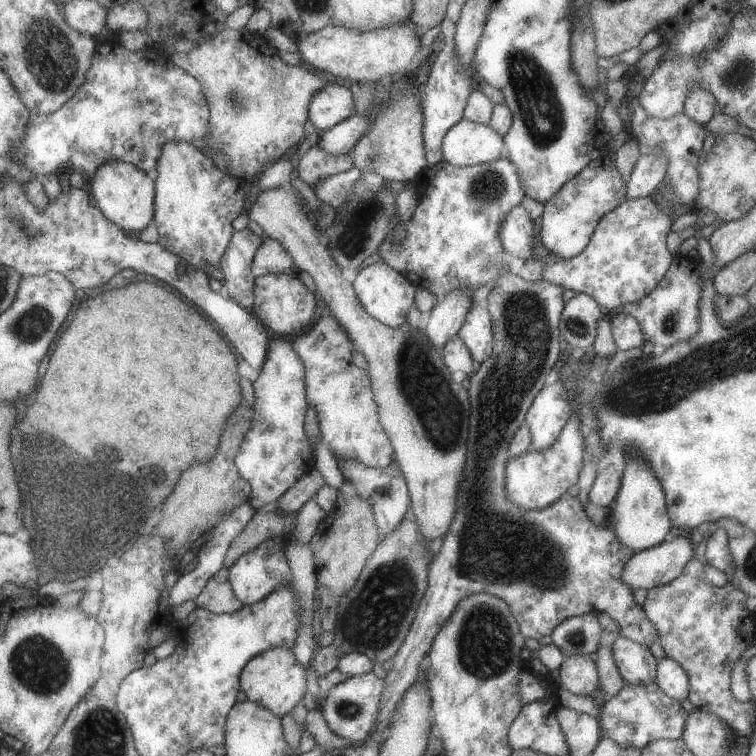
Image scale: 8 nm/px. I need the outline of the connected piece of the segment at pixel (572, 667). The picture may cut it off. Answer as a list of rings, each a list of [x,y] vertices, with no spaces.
[[[593,656],[565,657],[566,660],[559,668],[558,682],[556,683],[559,686],[556,688],[578,696],[590,696],[593,692],[600,690],[599,684],[597,684],[597,670],[595,670]]]

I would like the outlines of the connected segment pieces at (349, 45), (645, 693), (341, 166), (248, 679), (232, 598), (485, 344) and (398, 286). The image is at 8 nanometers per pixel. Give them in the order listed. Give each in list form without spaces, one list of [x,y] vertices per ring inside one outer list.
[[[398,23],[387,28],[365,32],[344,27],[327,27],[319,32],[311,32],[311,34],[301,32],[296,37],[294,36],[299,44],[299,54],[303,62],[312,65],[315,69],[322,70],[324,74],[328,74],[333,79],[339,78],[345,83],[356,83],[356,85],[370,84],[371,82],[377,84],[387,77],[397,76],[401,72],[408,74],[415,70],[419,56],[425,58],[427,55],[421,37],[422,31],[411,23]]]
[[[656,682],[626,684],[611,696],[599,710],[601,737],[613,740],[621,748],[644,748],[658,739],[681,739],[688,712],[680,704],[661,692]]]
[[[317,143],[309,148],[301,158],[296,171],[298,176],[301,176],[315,189],[321,180],[351,170],[354,167],[352,154],[329,154],[325,148],[321,148]]]
[[[271,648],[249,662],[241,674],[241,687],[248,700],[264,705],[281,718],[291,714],[307,694],[307,674],[305,666],[297,659],[291,648]]]
[[[224,567],[218,574],[215,574],[206,590],[194,601],[196,607],[213,612],[215,614],[235,614],[244,608],[243,602],[236,596],[230,582],[230,569]]]
[[[474,304],[459,336],[471,350],[474,361],[483,364],[490,360],[494,354],[493,342],[495,342],[491,312]]]
[[[378,261],[376,264],[366,266],[356,274],[352,283],[365,309],[377,320],[381,320],[392,328],[400,328],[401,324],[405,324],[409,312],[416,307],[416,295],[419,287],[404,273],[398,272],[387,262]]]

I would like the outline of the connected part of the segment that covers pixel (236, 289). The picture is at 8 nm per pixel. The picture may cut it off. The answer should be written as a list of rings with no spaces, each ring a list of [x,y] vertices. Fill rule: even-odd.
[[[246,228],[233,236],[228,252],[225,252],[220,269],[224,274],[224,286],[232,300],[252,311],[256,304],[256,277],[253,262],[264,244],[264,238]]]

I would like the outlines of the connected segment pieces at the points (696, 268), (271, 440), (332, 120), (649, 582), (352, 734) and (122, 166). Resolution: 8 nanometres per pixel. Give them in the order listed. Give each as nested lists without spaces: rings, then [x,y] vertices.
[[[685,255],[673,256],[673,261],[665,275],[649,294],[639,300],[623,304],[621,310],[633,320],[637,320],[641,328],[641,336],[645,342],[651,342],[656,350],[673,346],[679,340],[689,340],[699,330],[699,298],[701,298],[701,280],[707,270],[705,263],[688,259]]]
[[[287,338],[273,339],[268,350],[268,360],[265,360],[263,370],[253,382],[253,425],[236,457],[241,476],[252,485],[250,504],[257,510],[279,501],[304,475],[315,470],[312,441],[306,428],[310,405],[304,361],[297,354],[293,341]]]
[[[333,81],[329,86],[325,86],[312,101],[310,121],[314,127],[325,132],[356,113],[357,100],[354,86]]]
[[[677,536],[671,542],[661,542],[658,546],[637,552],[625,560],[619,582],[632,591],[668,584],[694,557],[694,548],[687,538]]]
[[[371,672],[363,676],[350,677],[345,683],[331,688],[328,697],[322,699],[320,708],[333,732],[355,744],[363,744],[377,730],[377,718],[381,712],[384,693],[385,679]]]
[[[121,161],[105,164],[89,182],[89,189],[105,216],[127,234],[138,236],[156,222],[156,182],[133,164]]]

